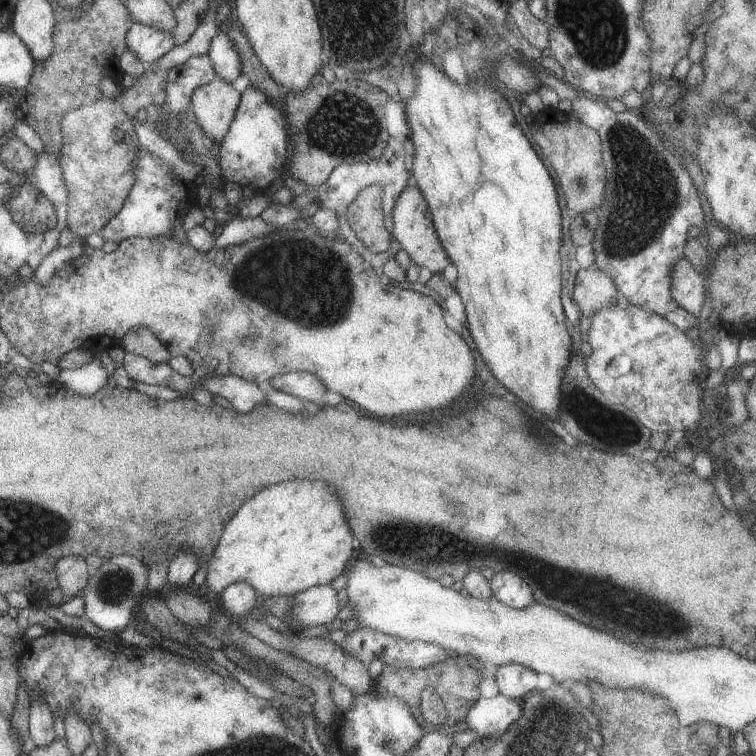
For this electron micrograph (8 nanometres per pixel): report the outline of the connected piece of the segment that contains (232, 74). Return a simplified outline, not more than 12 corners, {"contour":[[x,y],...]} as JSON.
{"contour":[[224,29],[209,44],[213,71],[233,83],[240,63]]}

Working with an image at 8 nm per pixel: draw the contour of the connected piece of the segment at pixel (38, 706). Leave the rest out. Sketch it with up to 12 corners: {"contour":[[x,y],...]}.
{"contour":[[30,698],[28,734],[34,747],[56,738],[52,713]]}

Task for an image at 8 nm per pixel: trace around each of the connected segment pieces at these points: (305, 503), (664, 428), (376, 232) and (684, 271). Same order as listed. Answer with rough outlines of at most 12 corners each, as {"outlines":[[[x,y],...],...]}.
{"outlines":[[[279,482],[223,525],[203,588],[330,584],[353,554],[333,486]],[[632,305],[590,318],[589,380],[650,432],[705,423],[706,344]],[[379,186],[348,205],[346,222],[376,257],[390,248]],[[682,256],[671,273],[672,298],[698,317],[707,297],[706,277]]]}

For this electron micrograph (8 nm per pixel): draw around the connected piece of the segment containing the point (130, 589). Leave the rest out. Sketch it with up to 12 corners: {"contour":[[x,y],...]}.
{"contour":[[103,561],[85,586],[84,617],[119,634],[147,595],[147,566]]}

